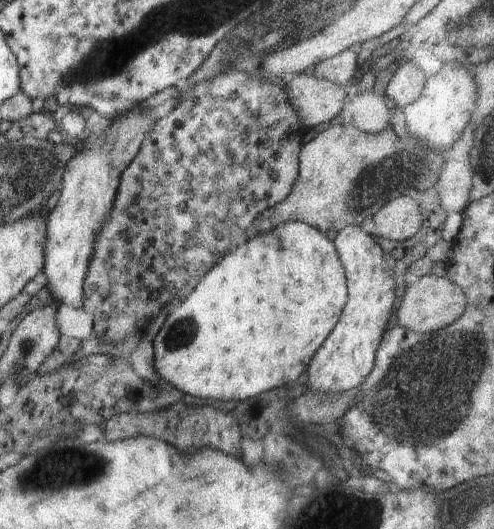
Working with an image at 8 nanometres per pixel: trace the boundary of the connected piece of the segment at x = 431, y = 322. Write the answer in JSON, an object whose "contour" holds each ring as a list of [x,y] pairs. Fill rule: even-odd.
{"contour":[[[425,275],[411,281],[405,290],[396,320],[398,325],[418,333],[432,333],[453,324],[466,309],[464,290],[450,278]]]}

